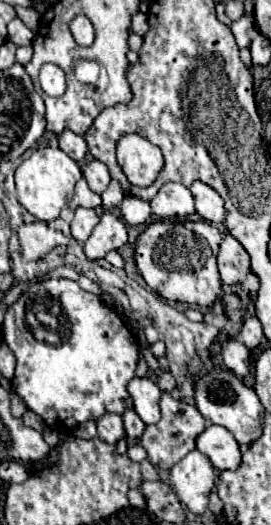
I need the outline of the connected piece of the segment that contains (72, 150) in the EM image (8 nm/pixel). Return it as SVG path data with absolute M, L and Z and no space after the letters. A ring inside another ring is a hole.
M64 130L64 132L58 136L58 140L60 140L60 148L62 148L72 160L82 162L84 154L88 152L88 146L86 146L84 136L74 134L74 132L70 132L70 130Z

